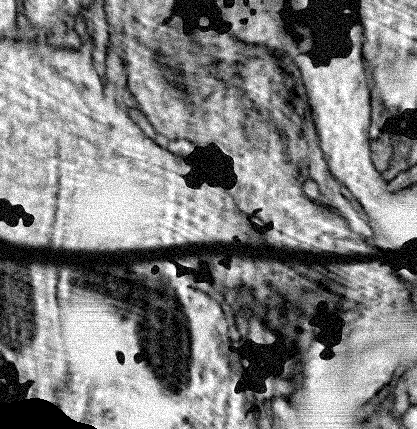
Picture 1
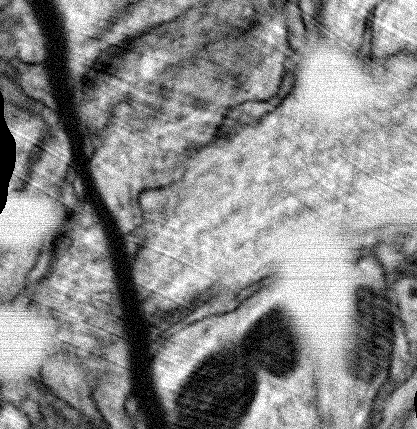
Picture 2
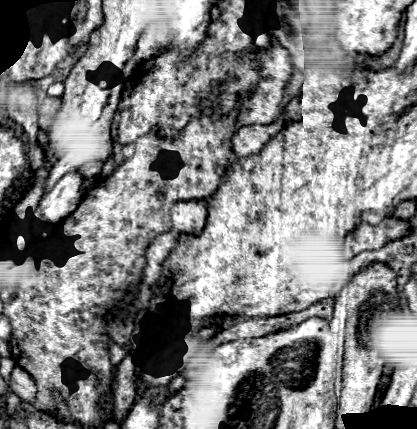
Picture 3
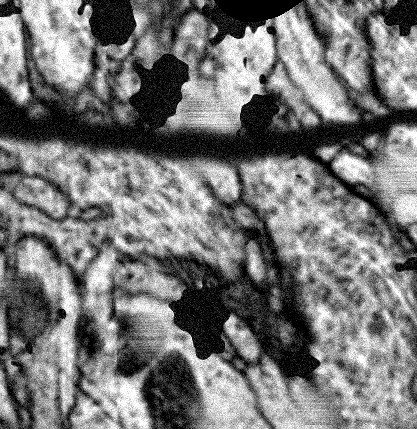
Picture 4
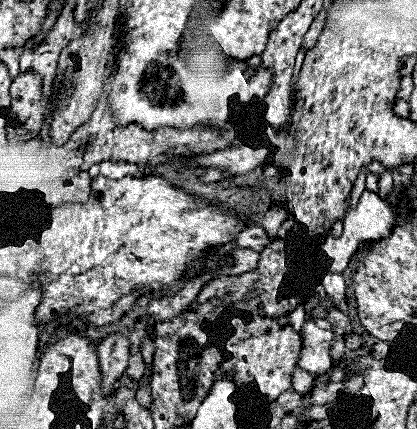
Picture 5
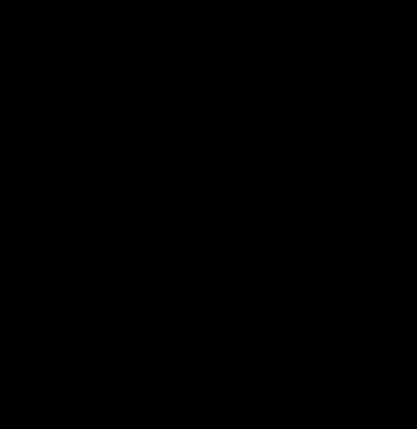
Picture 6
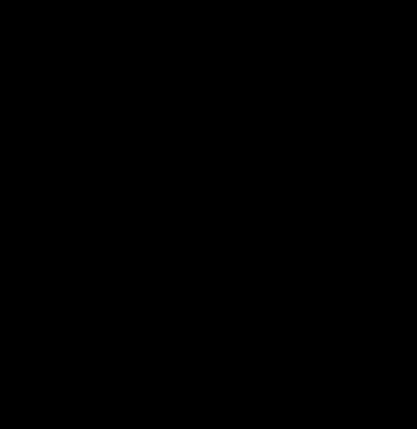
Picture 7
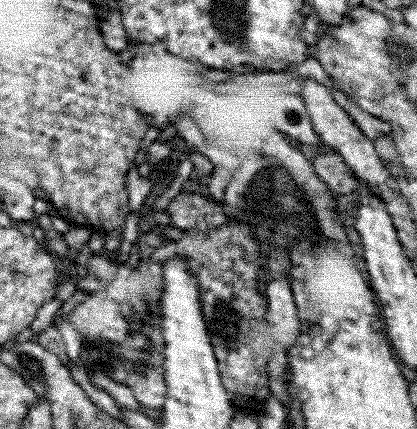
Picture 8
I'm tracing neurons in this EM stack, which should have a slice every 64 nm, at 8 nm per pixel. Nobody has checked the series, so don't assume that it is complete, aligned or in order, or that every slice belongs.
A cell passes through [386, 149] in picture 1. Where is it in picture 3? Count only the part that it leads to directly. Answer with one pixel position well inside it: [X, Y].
[47, 109]

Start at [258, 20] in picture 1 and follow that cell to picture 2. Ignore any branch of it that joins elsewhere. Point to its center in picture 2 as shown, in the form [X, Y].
[145, 16]

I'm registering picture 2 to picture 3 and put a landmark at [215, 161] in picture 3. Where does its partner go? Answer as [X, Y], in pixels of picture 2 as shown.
[189, 146]

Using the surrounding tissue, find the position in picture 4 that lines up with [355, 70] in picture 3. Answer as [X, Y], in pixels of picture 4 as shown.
[65, 98]

